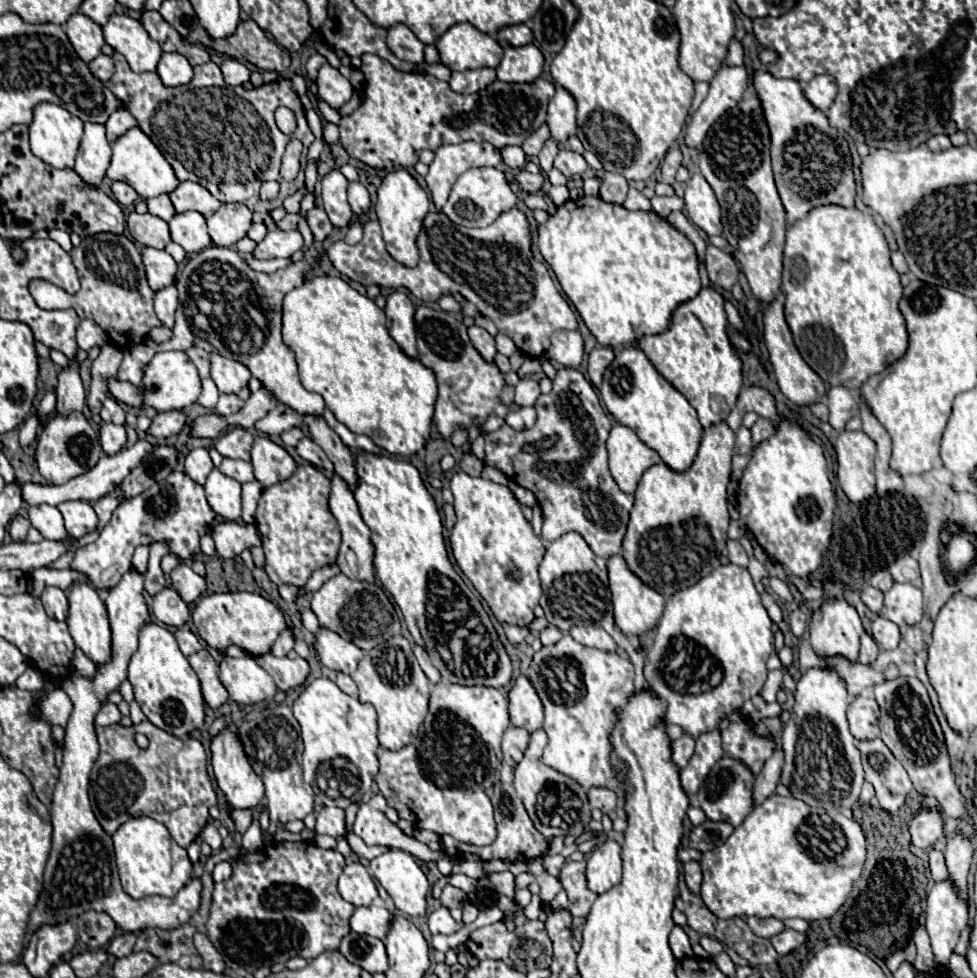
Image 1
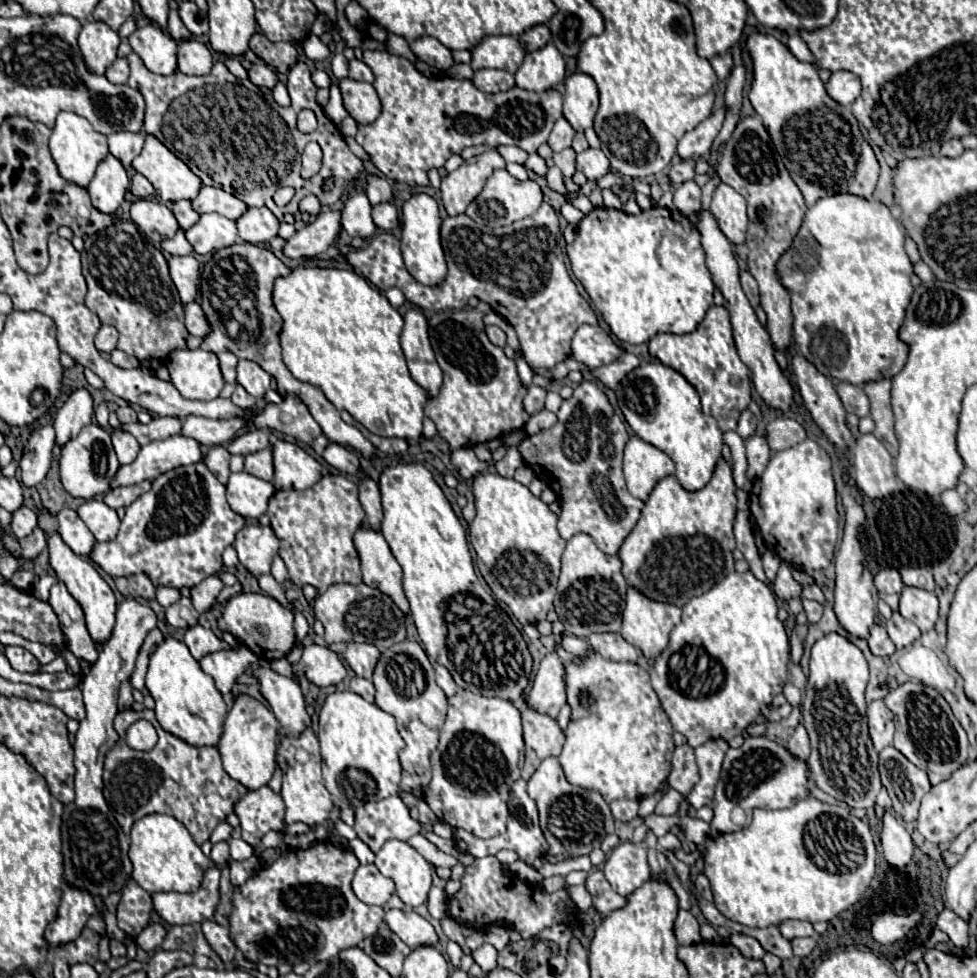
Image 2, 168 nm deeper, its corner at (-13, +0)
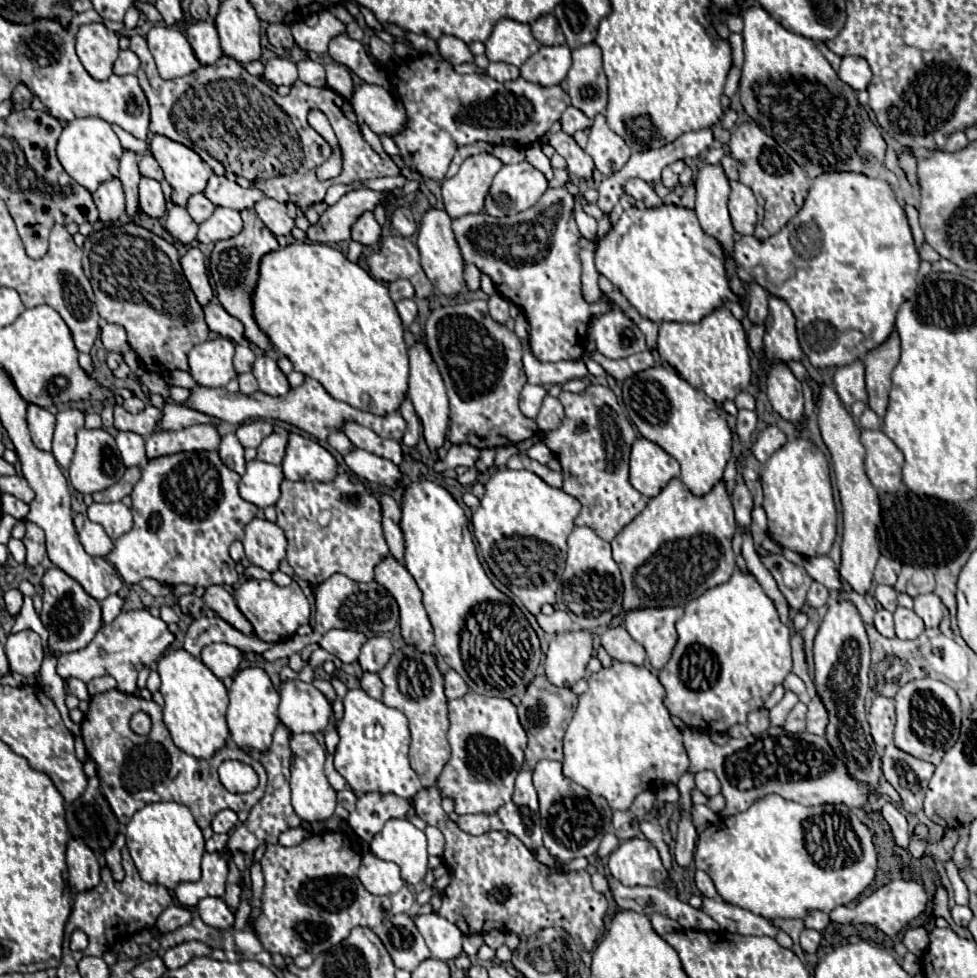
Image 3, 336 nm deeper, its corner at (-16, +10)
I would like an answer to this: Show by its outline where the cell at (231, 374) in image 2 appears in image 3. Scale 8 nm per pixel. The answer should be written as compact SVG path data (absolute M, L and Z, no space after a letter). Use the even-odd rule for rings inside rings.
M236 345L236 355L234 355L234 369L236 373L246 373L252 369L254 363L254 351L246 345Z

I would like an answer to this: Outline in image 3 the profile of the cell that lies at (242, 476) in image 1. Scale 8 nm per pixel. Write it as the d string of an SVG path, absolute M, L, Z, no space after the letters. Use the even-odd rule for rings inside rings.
M272 433L260 443L256 459L272 463L272 465L280 465L284 451L286 451L286 437L282 437L280 433Z

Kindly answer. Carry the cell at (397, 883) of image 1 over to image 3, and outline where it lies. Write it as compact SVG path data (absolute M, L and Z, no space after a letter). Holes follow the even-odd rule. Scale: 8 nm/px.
M390 819L384 829L374 835L370 849L376 857L396 863L408 885L420 885L424 881L428 871L426 835L408 819Z

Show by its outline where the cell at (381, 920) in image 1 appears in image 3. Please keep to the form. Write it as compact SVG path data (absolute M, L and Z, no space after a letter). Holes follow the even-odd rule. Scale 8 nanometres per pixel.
M428 913L428 915L412 915L412 921L416 929L422 933L434 957L450 961L462 953L462 931L448 919L436 913Z

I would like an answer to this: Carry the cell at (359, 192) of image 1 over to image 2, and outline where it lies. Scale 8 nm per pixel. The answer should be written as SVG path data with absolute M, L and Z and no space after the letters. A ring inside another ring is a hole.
M381 203L373 207L373 221L379 229L391 231L399 225L399 213L391 203Z

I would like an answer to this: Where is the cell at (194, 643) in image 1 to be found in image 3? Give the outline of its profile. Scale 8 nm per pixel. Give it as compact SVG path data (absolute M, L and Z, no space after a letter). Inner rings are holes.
M200 617L200 619L192 621L192 625L188 627L184 649L190 655L200 657L202 647L220 643L220 641L240 649L242 653L256 653L256 655L262 655L264 651L268 651L273 646L272 643L264 643L264 641L256 639L254 635L240 633L238 629L234 629L230 623L226 623L220 617Z

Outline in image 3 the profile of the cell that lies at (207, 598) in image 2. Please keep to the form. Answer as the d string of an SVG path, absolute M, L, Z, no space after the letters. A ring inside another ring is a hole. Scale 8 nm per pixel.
M210 585L204 595L202 595L202 601L212 609L216 611L224 621L228 621L232 627L236 627L238 631L246 633L246 635L252 635L252 625L244 619L244 615L240 613L240 609L236 607L234 603L234 597L222 587L222 585Z

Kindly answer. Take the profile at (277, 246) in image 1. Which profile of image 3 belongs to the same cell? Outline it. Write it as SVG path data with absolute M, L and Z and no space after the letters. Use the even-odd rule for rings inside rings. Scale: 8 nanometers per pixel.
M368 189L346 193L336 205L330 205L316 225L306 231L308 239L314 243L340 243L350 239L352 223L364 213L374 211L376 203L382 201L386 193L376 193Z

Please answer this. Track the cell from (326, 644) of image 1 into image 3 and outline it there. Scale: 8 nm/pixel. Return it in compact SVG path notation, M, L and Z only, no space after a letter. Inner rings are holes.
M368 637L366 643L362 645L358 663L364 671L378 673L378 669L382 669L388 663L390 655L392 655L392 643L388 637Z

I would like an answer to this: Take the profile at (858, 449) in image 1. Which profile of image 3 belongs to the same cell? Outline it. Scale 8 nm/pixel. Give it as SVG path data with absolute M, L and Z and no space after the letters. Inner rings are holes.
M862 431L862 445L866 447L866 475L870 483L886 493L894 493L898 485L902 483L900 469L904 463L904 457L900 455L894 441L884 431Z

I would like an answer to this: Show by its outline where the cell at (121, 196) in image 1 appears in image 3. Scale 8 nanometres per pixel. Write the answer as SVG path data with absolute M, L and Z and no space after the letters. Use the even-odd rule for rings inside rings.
M144 153L138 161L140 161L140 173L142 173L142 177L150 177L150 179L156 179L156 181L164 179L160 165L156 163L156 159L152 159L150 153Z

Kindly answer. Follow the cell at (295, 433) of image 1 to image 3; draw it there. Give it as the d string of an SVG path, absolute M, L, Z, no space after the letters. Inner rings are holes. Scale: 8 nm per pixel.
M334 431L334 433L330 433L328 435L328 445L330 447L334 447L338 453L342 453L344 455L344 451L350 451L354 445L350 443L350 439L342 433L342 431Z

